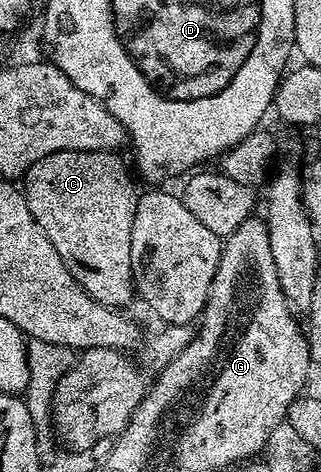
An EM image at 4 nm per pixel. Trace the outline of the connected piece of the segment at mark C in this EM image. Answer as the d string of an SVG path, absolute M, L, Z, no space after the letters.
M61 151L60 153L52 153L48 157L40 157L40 161L36 161L36 165L32 165L32 169L28 169L24 176L24 194L26 196L26 204L28 209L32 213L32 217L40 225L40 229L44 229L44 233L48 237L48 241L52 241L52 245L56 245L56 253L60 253L60 261L64 261L64 265L68 265L68 273L72 273L72 277L76 277L76 281L80 286L87 291L87 293L94 298L96 301L100 301L106 307L113 307L115 309L126 309L133 299L136 299L136 288L134 286L134 270L132 269L132 217L136 217L136 205L138 204L138 196L140 194L139 188L134 188L135 176L132 174L130 176L130 171L128 168L122 164L121 154L112 151Z

